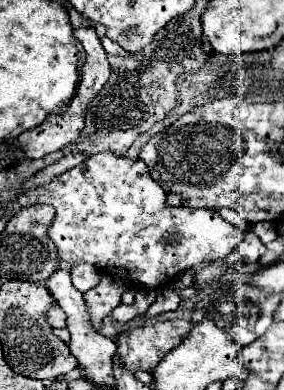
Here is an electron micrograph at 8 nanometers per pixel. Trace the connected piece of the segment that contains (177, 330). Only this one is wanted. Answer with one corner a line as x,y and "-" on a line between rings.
168,320
134,328
120,336
118,354
130,372
152,370
166,352
186,338
190,328
192,322
188,320

